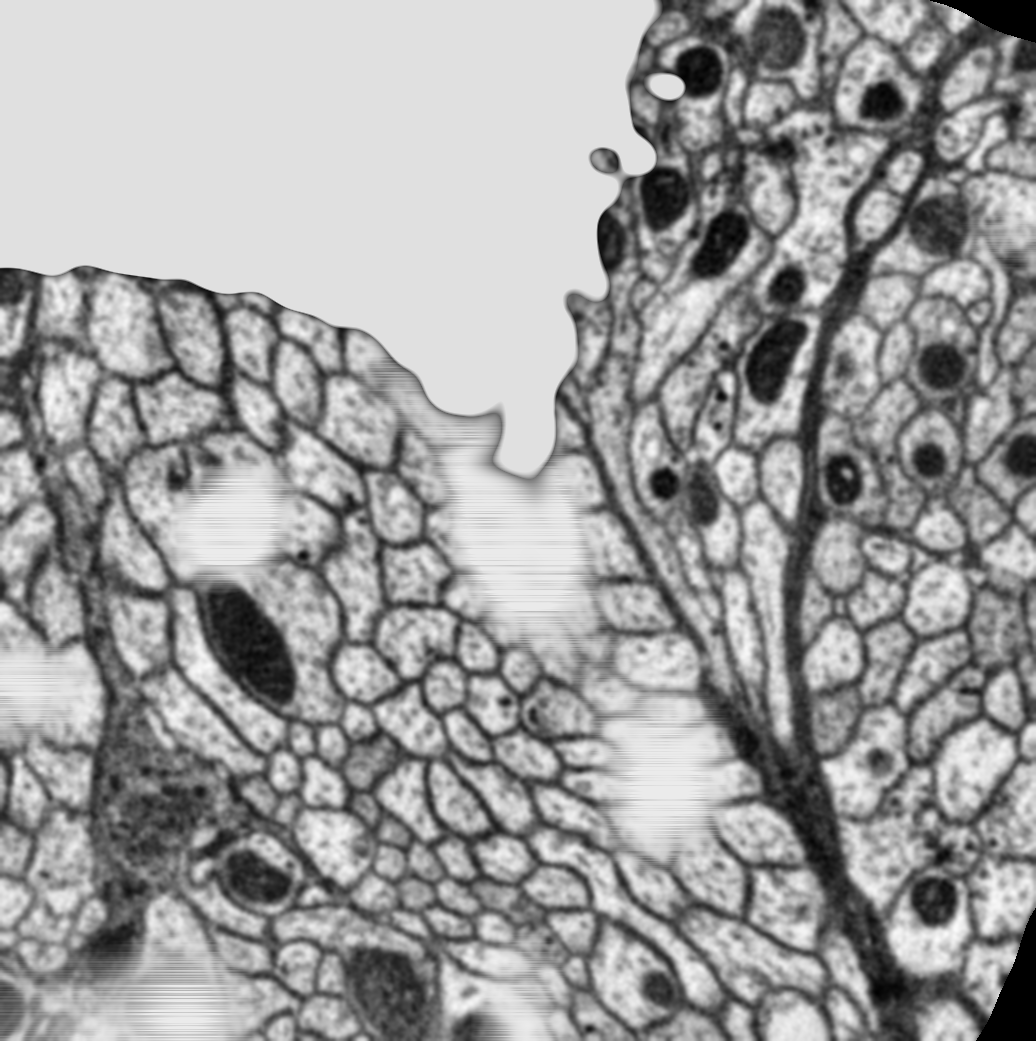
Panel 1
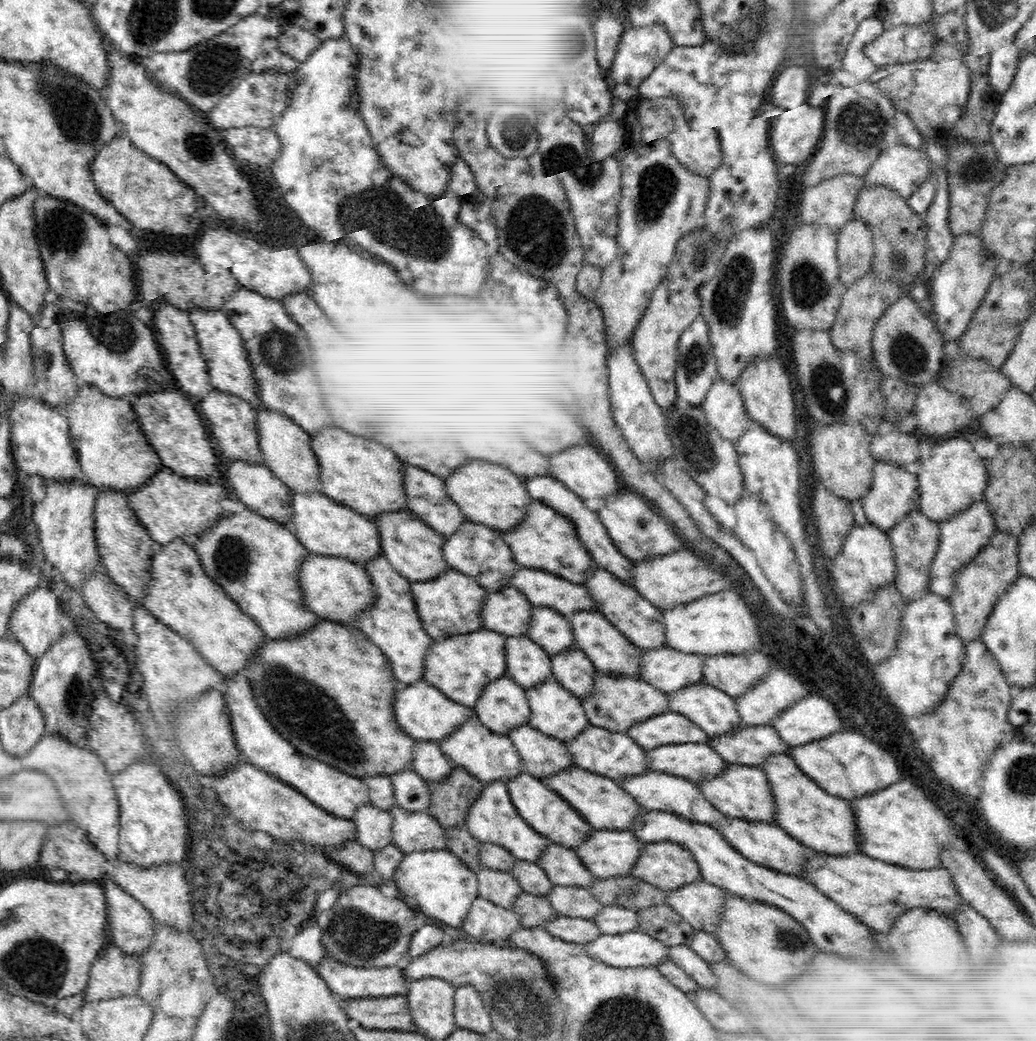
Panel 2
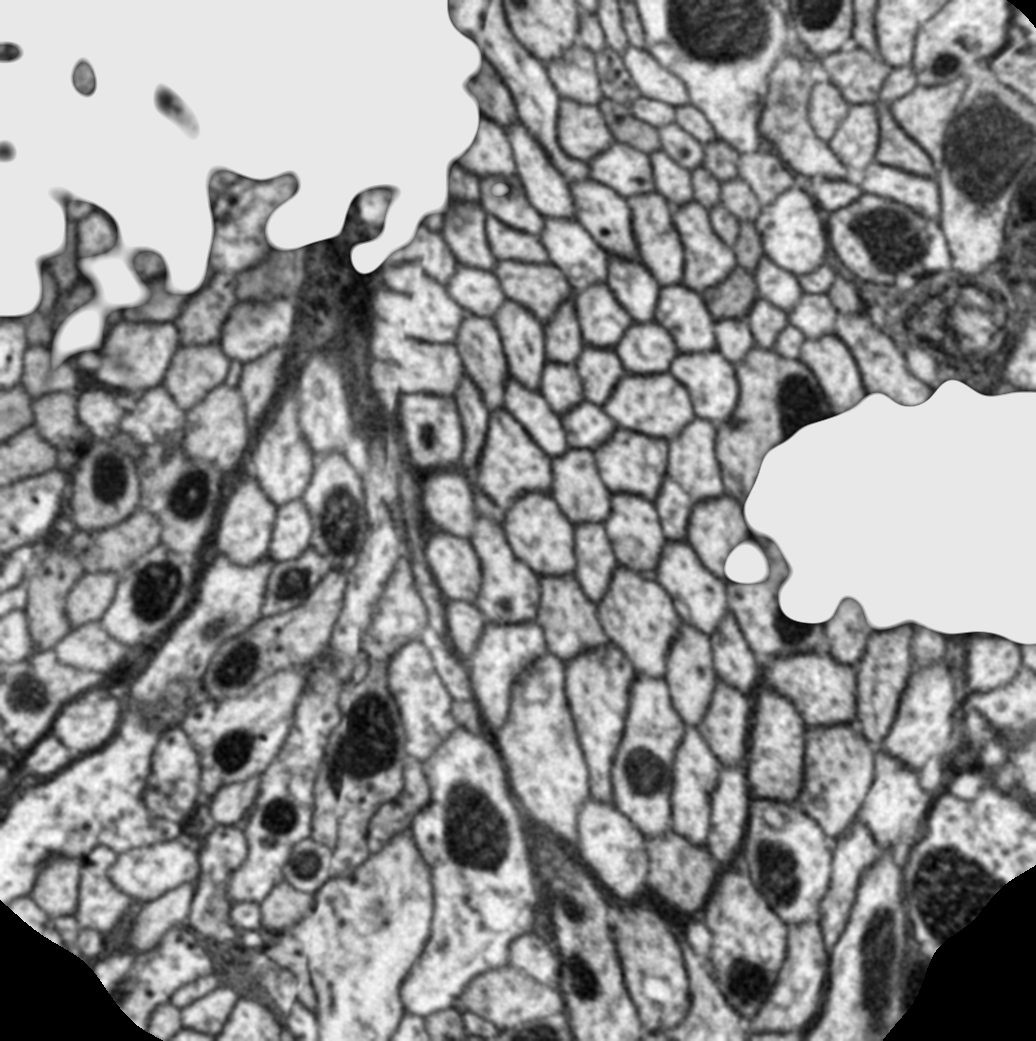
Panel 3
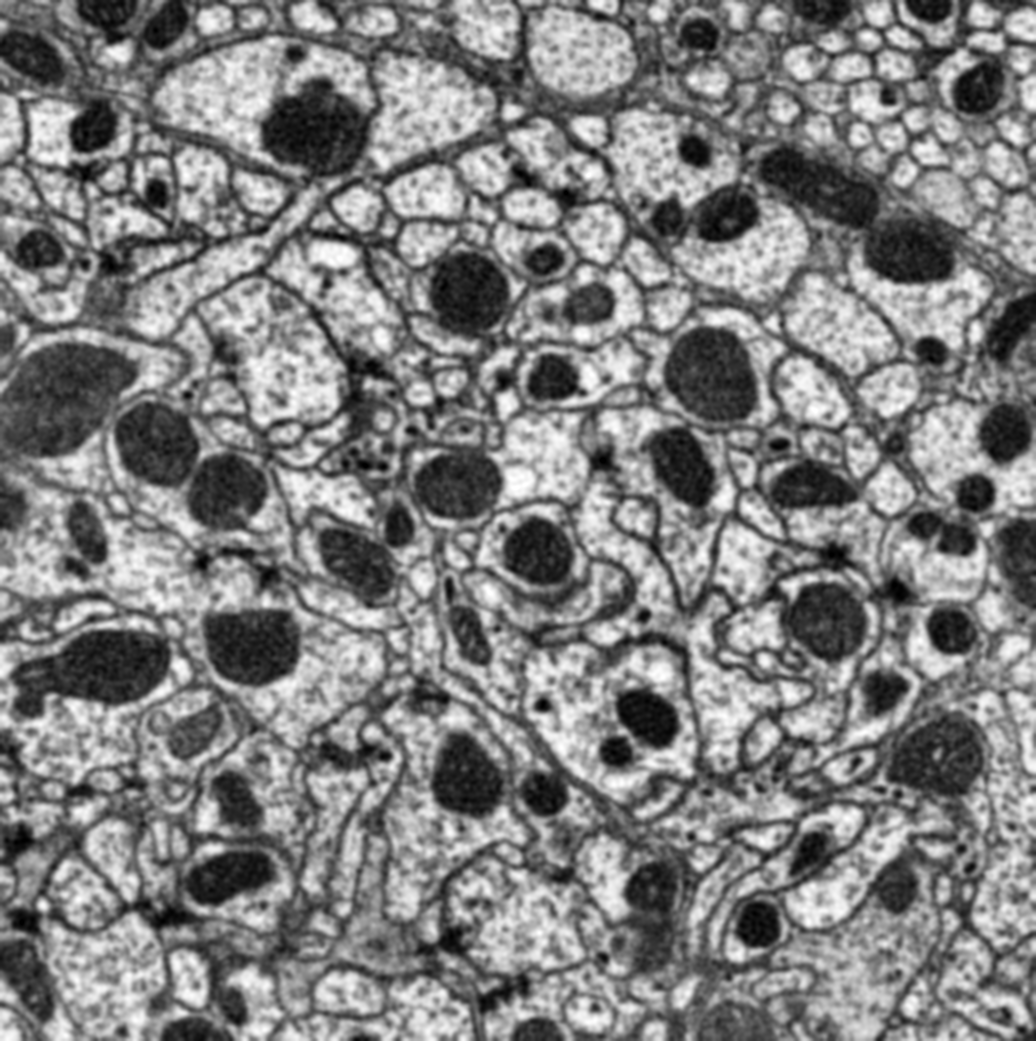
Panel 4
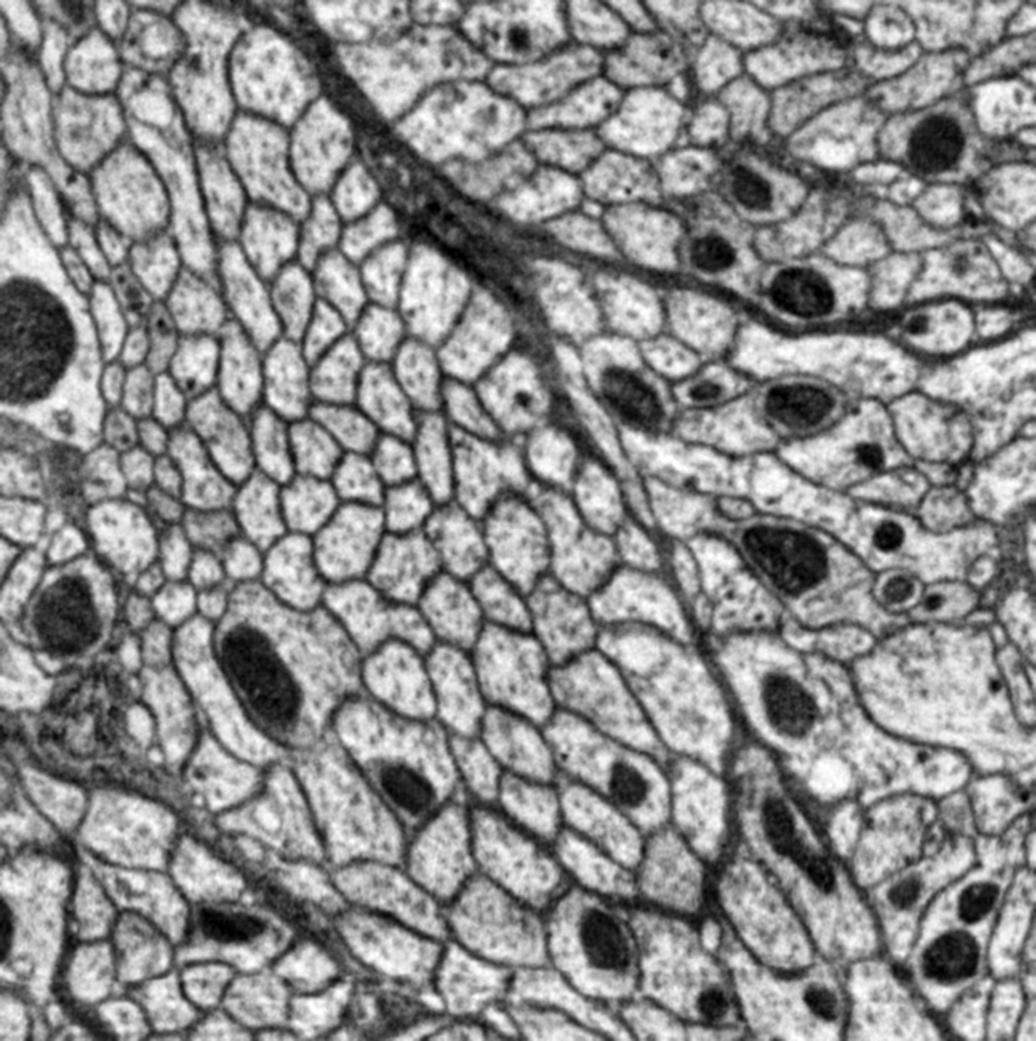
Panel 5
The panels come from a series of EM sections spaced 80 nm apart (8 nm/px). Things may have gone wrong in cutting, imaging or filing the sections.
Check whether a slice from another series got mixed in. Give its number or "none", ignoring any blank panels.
4

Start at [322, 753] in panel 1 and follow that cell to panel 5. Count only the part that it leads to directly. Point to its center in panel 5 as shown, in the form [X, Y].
[206, 569]

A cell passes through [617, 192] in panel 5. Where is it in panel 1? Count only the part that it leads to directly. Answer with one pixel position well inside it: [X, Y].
[878, 598]

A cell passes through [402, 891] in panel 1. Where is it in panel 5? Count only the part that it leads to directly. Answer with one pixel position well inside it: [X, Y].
[119, 429]

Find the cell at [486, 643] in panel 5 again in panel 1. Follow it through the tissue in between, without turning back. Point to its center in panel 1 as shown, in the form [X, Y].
[360, 423]

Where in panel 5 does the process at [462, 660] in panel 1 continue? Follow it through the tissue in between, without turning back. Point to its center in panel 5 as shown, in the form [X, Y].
[354, 481]

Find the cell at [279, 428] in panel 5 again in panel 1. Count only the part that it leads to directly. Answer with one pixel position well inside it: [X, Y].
[470, 742]

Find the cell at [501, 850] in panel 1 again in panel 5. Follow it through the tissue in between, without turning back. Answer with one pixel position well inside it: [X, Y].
[193, 368]

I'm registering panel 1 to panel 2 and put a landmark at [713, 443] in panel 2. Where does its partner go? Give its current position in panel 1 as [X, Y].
[715, 495]

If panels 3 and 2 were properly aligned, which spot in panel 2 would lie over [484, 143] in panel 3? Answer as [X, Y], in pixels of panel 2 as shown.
[751, 807]

